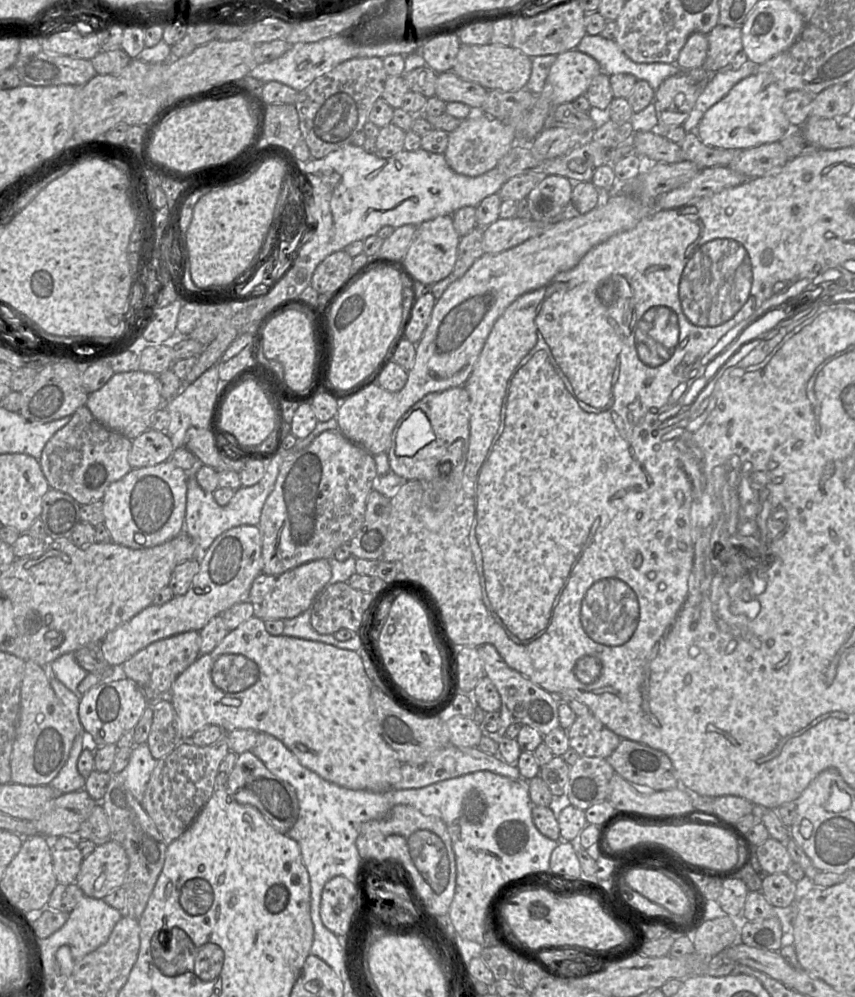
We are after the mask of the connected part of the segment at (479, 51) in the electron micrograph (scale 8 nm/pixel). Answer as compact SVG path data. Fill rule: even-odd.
M500 44L461 45L453 71L460 78L478 83L487 90L504 92L526 88L532 71L532 58L517 48Z

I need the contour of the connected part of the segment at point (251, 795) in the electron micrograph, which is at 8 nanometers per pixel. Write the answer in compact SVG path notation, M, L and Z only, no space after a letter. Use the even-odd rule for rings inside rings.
M251 751L238 755L226 789L238 803L257 808L265 819L279 832L287 834L299 816L299 802L294 787L271 773Z

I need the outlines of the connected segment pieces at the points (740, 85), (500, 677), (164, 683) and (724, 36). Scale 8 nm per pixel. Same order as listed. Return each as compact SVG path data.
M768 74L750 75L736 83L719 102L704 113L696 134L705 145L734 150L747 150L781 141L786 134L798 129L791 127L783 111L787 93Z
M482 644L477 649L483 660L485 675L496 687L501 698L500 726L497 732L490 733L491 739L499 743L511 724L528 725L538 730L543 736L560 727L557 696L542 689L527 677L509 667L491 644Z
M188 631L151 643L126 660L118 674L132 680L142 690L148 706L155 707L161 702L171 702L172 685L200 654L201 637L198 631Z
M717 24L707 33L708 50L703 68L715 73L729 64L734 56L742 50L741 27Z

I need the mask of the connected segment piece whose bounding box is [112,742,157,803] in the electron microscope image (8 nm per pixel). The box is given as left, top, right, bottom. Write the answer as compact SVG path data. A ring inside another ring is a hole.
M147 742L135 745L128 765L112 777L123 783L134 798L141 803L156 763L157 760L151 755Z

